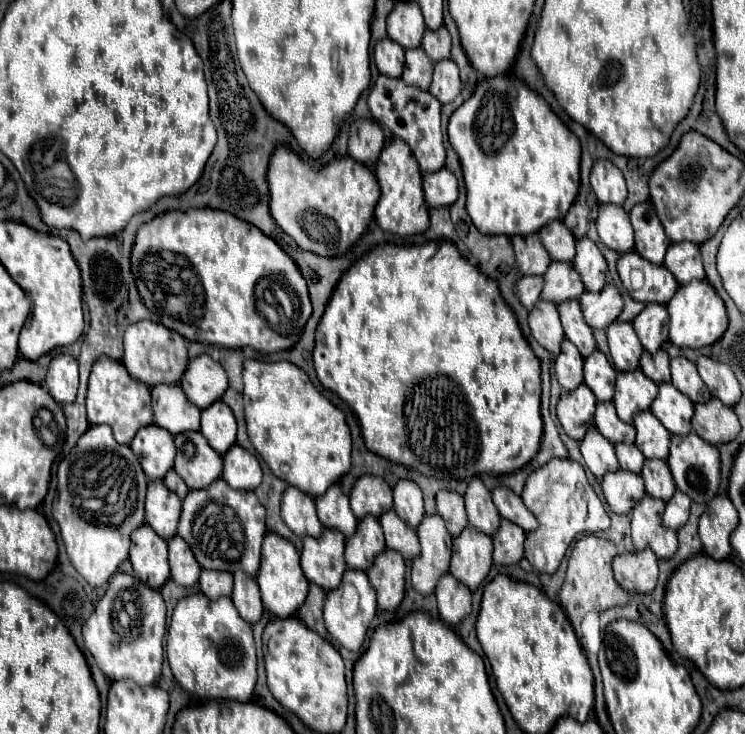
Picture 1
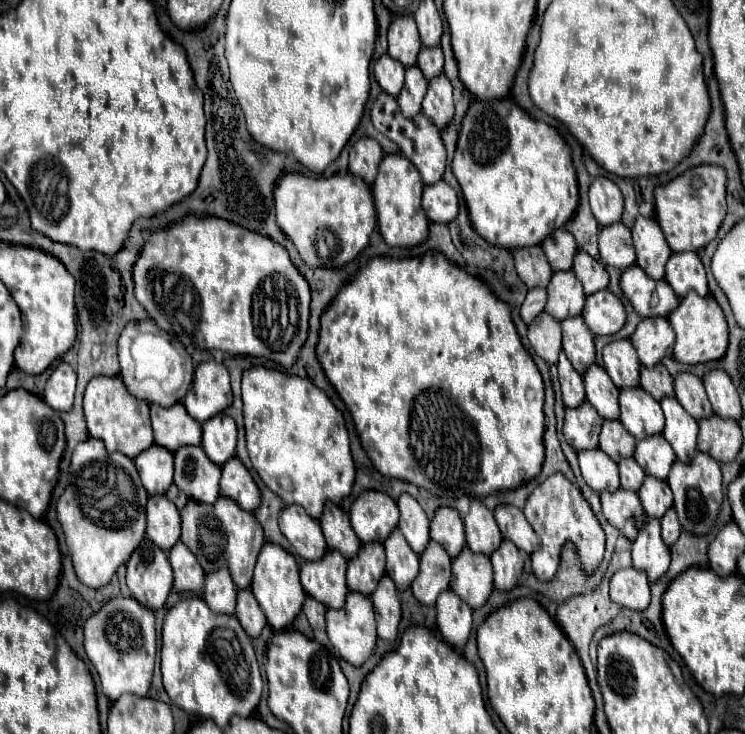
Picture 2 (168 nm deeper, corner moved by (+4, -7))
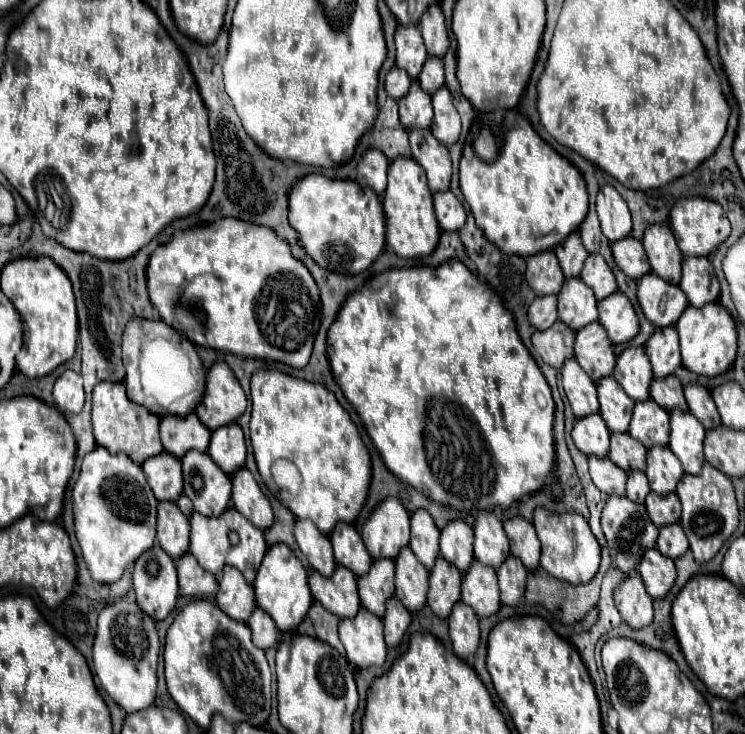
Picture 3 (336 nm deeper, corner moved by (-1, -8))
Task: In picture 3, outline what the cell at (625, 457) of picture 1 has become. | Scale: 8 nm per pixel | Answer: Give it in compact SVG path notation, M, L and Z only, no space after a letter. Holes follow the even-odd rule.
M628 471L628 489L626 497L634 503L644 503L646 495L650 493L650 485L644 471Z

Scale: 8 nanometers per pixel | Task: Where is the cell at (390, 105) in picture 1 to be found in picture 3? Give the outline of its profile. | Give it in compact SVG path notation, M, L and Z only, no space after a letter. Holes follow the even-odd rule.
M408 129L408 137L412 145L412 157L424 167L432 193L446 191L452 177L452 161L448 155L448 147L442 145L430 133L430 129Z

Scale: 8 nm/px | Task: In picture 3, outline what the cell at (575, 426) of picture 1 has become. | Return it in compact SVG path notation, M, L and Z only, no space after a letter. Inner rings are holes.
M598 413L576 421L572 439L584 455L596 455L600 459L604 459L608 455L610 431Z

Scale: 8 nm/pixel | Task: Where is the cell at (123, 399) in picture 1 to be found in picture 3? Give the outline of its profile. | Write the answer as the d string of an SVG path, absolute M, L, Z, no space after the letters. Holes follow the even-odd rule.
M102 381L94 387L92 395L92 429L96 443L100 447L106 447L110 453L126 453L136 465L142 465L148 457L160 455L162 453L162 443L160 443L160 417L150 415L144 407L134 405L126 397L126 389L122 383L110 383Z

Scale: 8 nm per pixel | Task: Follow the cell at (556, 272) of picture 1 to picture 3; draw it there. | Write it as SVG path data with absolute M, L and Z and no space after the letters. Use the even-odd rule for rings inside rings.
M566 279L558 293L558 315L574 331L598 321L594 291L582 279Z

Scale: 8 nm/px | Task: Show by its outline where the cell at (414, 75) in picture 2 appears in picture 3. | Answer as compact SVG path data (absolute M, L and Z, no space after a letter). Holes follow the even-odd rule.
M418 81L412 83L406 97L398 101L400 105L400 121L404 129L428 129L432 125L432 105L430 95L426 95Z

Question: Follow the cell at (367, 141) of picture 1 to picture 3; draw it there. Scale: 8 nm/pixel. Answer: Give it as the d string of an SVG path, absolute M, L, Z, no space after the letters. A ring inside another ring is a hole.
M368 149L364 157L358 163L358 177L356 181L362 187L374 189L378 195L386 189L386 171L388 171L388 157L384 153L378 153L378 149Z

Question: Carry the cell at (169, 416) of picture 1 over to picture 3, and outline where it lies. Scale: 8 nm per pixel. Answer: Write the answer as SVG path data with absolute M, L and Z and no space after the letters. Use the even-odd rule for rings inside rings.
M194 413L180 419L174 415L166 415L160 421L160 437L164 451L182 459L182 453L190 449L206 451L210 441L210 429L206 429Z

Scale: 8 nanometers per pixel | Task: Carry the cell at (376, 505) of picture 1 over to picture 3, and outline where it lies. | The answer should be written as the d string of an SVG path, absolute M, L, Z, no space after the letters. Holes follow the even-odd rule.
M394 497L382 501L376 507L376 511L370 515L370 519L366 521L366 525L362 529L362 539L364 539L364 545L366 545L368 553L374 559L382 559L382 557L396 559L400 549L408 547L408 543L410 543L410 515L408 515L408 511Z

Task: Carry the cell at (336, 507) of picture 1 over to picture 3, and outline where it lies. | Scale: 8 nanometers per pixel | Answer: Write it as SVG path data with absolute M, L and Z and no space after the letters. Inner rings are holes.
M338 523L336 529L330 533L330 541L338 565L348 567L352 573L356 573L356 577L362 577L362 573L370 571L372 557L370 553L366 553L366 547L362 545L362 537L352 525Z

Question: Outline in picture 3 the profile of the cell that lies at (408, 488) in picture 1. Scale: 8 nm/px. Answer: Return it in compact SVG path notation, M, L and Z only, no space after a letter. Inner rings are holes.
M416 511L412 515L412 539L410 539L410 549L416 555L416 559L430 571L434 567L438 553L438 539L440 531L434 525L432 517L426 511Z

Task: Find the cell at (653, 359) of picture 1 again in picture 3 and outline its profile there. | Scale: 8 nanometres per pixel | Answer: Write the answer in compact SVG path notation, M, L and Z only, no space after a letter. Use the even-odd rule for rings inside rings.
M674 375L664 377L664 379L654 379L650 395L658 405L662 405L662 409L688 411L688 405L684 399L684 387L680 379Z

